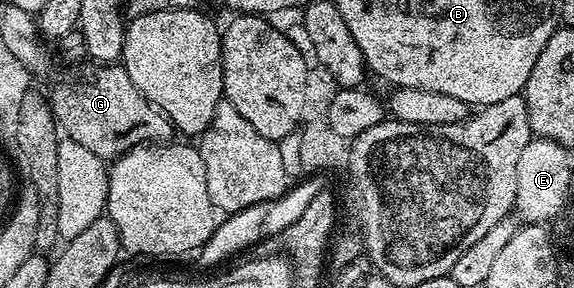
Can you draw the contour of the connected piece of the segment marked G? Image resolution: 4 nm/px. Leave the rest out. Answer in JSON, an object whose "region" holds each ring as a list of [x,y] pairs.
{"region":[[[118,64],[98,66],[95,74],[87,81],[69,81],[56,87],[55,94],[50,94],[49,100],[55,110],[56,122],[70,140],[81,143],[93,155],[103,158],[104,162],[114,162],[116,157],[122,157],[138,145],[152,143],[167,143],[172,140],[173,126],[166,115],[137,91],[136,85],[123,67]]]}

